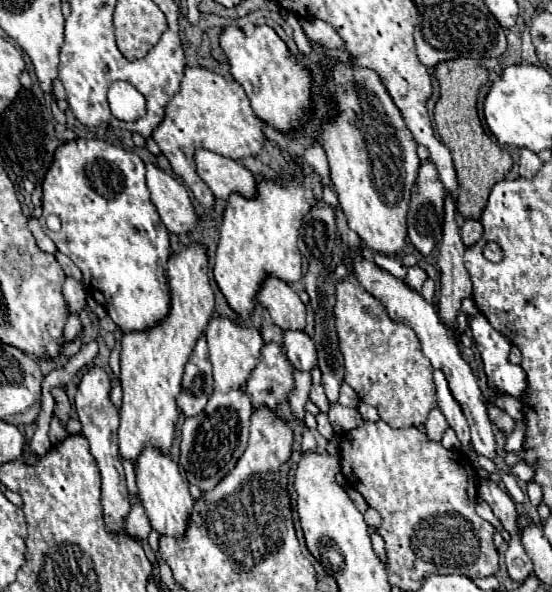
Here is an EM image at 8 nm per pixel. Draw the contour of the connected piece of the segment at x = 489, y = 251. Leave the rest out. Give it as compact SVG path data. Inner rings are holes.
M488 242L484 249L483 254L489 262L498 263L503 259L503 252L501 252L500 246L495 242Z

